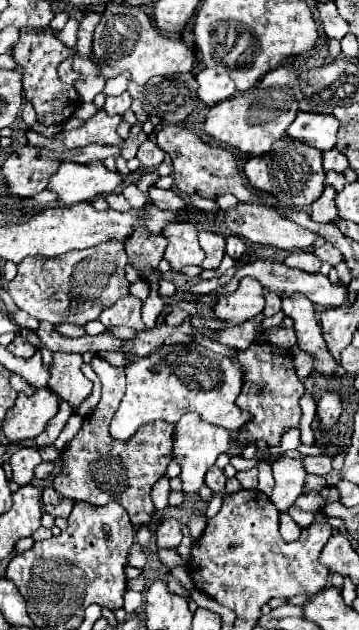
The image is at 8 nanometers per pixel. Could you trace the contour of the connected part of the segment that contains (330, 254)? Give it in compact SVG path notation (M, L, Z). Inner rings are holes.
M328 242L322 248L314 248L314 254L320 258L320 262L328 262L332 266L342 262L342 254L332 244L328 244Z

